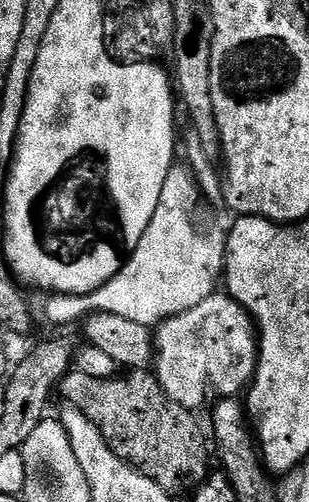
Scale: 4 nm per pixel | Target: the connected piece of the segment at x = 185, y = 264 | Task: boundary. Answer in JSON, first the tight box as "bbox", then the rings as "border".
{"bbox":[46,163,224,326],"border":[[[175,163],[168,178],[164,178],[164,190],[160,190],[160,202],[140,246],[128,257],[122,269],[89,296],[64,296],[54,294],[46,304],[46,316],[54,324],[65,320],[78,320],[96,313],[107,312],[128,318],[128,322],[140,322],[157,326],[181,312],[200,306],[204,298],[215,295],[224,272],[224,236],[216,229],[202,224],[198,217],[198,180],[182,165]]]}

